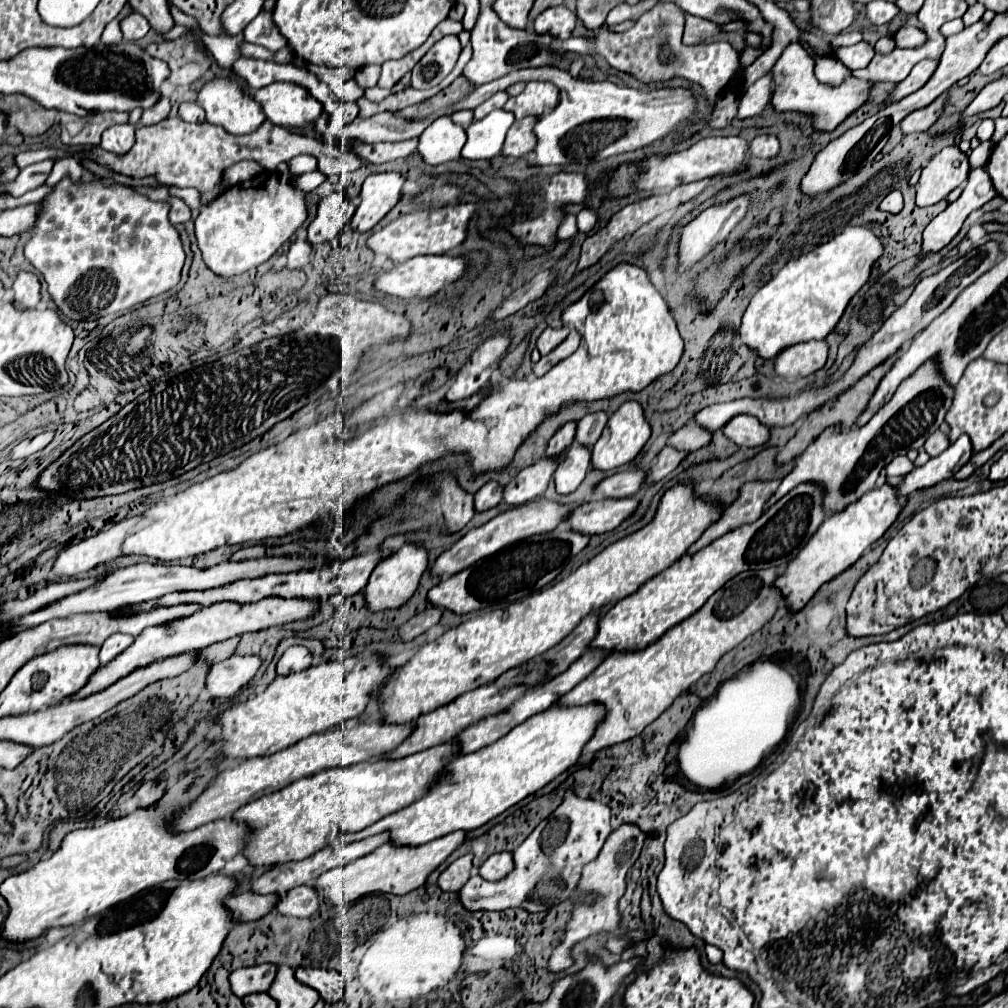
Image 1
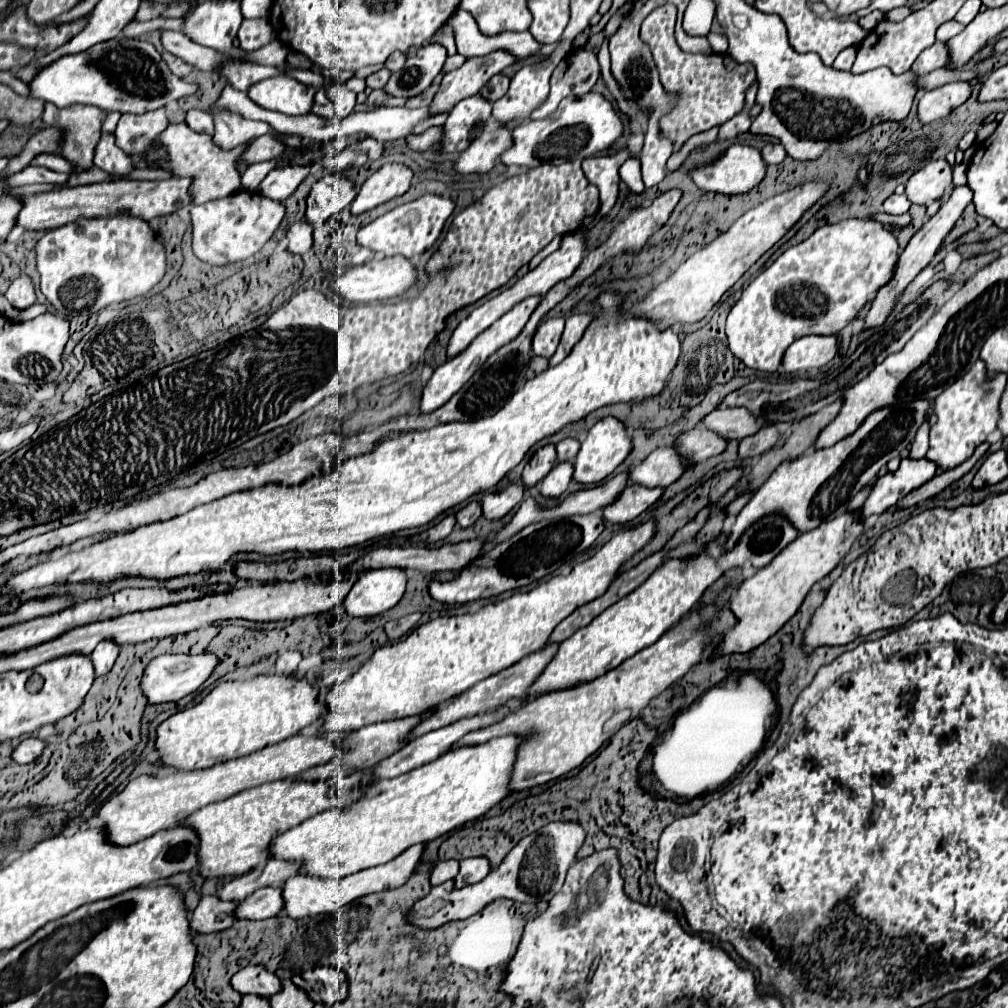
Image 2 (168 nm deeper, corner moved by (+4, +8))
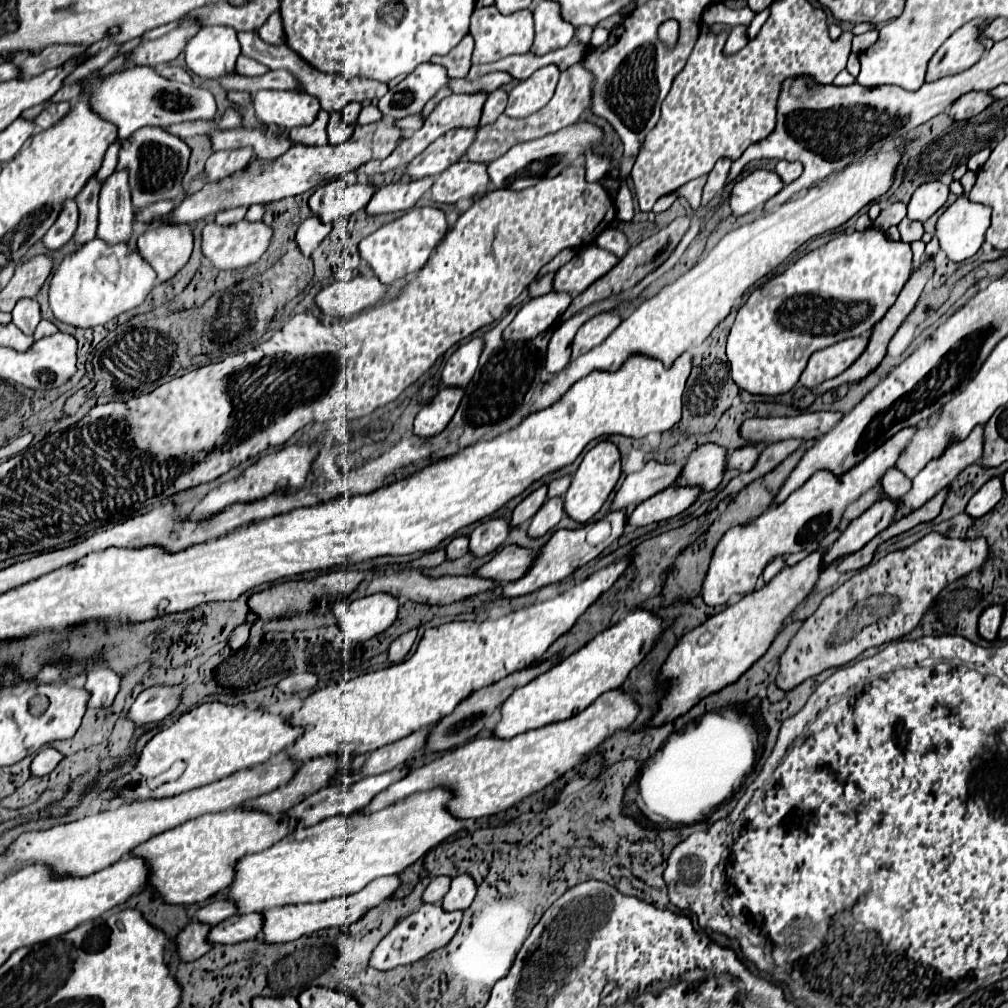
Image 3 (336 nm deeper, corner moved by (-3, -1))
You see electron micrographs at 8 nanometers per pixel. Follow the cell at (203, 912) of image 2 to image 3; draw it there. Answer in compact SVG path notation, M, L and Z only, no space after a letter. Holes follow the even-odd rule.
M191 921L177 937L179 961L195 961L201 955L205 955L213 947L211 941L207 941L209 931L211 931L211 925Z

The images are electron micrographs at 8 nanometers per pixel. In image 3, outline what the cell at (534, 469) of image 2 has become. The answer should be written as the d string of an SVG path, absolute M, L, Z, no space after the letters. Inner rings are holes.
M541 485L539 489L535 489L533 493L529 493L529 495L515 507L515 511L513 511L513 515L511 515L511 525L515 527L515 525L521 525L521 523L525 523L527 519L531 519L531 517L537 513L537 509L545 503L545 499L547 499L547 485Z

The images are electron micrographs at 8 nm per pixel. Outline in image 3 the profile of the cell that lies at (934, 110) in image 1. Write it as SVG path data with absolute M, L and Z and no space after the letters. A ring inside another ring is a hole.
M969 91L967 95L959 97L947 111L947 115L953 119L953 121L961 121L961 119L969 119L969 117L975 117L979 115L993 99L989 97L989 93L983 93L983 91Z

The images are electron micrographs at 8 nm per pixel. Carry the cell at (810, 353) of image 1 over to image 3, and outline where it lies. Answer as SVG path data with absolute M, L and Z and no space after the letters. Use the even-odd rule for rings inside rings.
M867 335L865 337L851 337L851 339L845 339L843 343L815 351L811 355L805 371L801 373L799 383L813 389L827 379L837 377L863 353L867 339L869 339Z

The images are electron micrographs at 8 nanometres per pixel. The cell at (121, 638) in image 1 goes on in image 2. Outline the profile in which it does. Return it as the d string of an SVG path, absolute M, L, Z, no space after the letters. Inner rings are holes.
M106 640L106 642L100 642L96 646L96 650L90 654L90 660L92 660L92 666L94 666L94 672L96 676L104 676L110 672L116 656L120 652L120 646L116 646L114 642Z

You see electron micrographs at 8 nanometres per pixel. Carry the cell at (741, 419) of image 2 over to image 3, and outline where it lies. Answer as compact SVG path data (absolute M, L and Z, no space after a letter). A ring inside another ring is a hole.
M815 411L799 413L795 417L753 417L743 421L739 433L743 439L763 445L779 439L817 439L823 437L843 413L835 411Z

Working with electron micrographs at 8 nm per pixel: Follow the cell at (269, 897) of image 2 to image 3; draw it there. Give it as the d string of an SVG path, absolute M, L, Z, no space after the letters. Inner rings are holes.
M251 913L251 915L233 915L221 923L217 923L211 933L211 943L223 943L233 945L247 939L255 939L263 929L263 913Z

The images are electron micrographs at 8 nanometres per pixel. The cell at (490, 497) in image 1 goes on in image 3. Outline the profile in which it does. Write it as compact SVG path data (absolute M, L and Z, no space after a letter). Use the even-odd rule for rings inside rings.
M457 535L447 545L447 559L457 559L459 555L465 555L469 551L469 535Z

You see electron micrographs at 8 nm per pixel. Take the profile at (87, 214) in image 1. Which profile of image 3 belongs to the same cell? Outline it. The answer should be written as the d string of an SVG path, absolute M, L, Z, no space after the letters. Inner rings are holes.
M93 239L63 257L49 283L49 305L53 315L75 327L105 325L113 317L139 307L157 283L155 269L141 257L135 241L109 245Z

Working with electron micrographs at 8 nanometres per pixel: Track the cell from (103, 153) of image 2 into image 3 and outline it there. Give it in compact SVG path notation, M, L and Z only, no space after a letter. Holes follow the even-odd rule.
M127 169L113 171L99 193L97 237L107 243L129 241L133 233L133 203Z

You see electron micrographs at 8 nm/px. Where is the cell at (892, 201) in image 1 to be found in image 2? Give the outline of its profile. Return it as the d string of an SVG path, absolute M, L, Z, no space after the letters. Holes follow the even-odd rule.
M892 194L892 196L888 196L886 200L884 200L884 212L886 214L892 214L892 216L900 216L900 214L904 214L904 212L908 212L910 210L910 202L908 202L908 198L902 194L902 196L898 196L898 194Z

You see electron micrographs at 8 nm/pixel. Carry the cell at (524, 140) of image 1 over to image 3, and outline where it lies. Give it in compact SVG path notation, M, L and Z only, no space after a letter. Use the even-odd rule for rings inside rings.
M461 159L447 171L435 177L431 187L431 199L437 203L455 203L461 197L473 197L489 183L489 163L477 163Z

